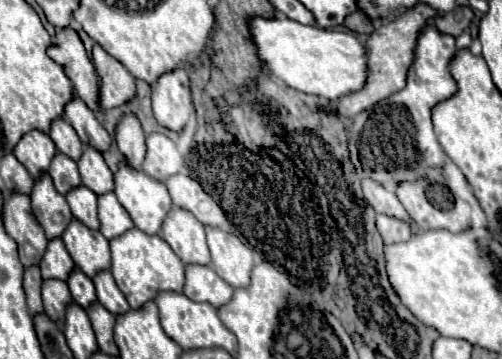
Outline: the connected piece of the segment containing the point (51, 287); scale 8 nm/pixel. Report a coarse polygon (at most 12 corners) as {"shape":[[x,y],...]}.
{"shape":[[42,280],[44,312],[58,324],[72,296],[64,280]]}

